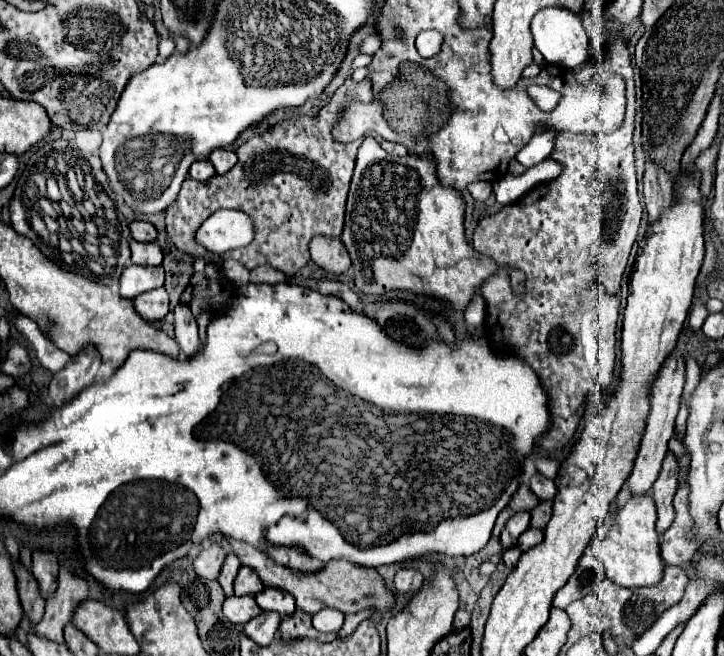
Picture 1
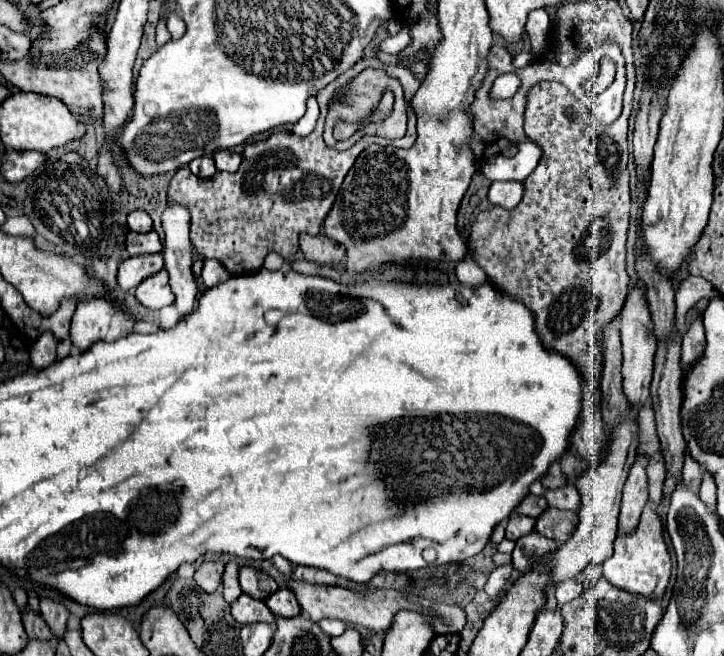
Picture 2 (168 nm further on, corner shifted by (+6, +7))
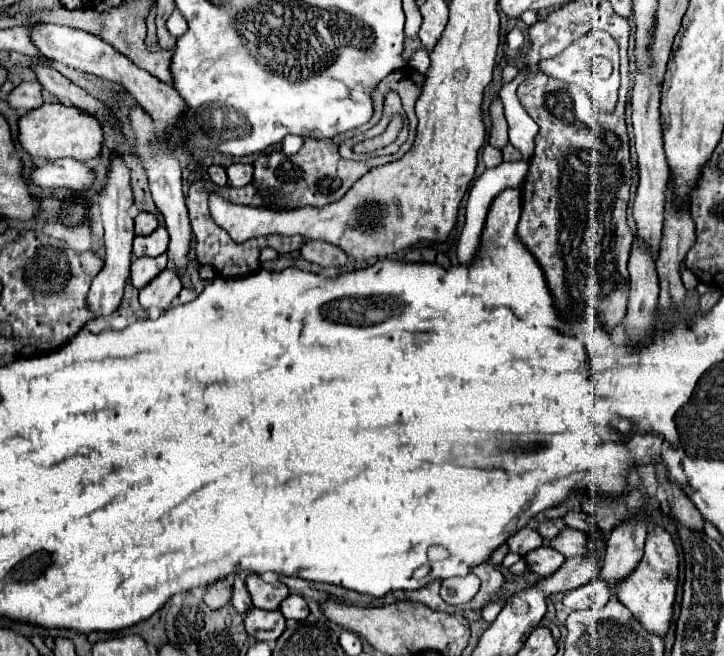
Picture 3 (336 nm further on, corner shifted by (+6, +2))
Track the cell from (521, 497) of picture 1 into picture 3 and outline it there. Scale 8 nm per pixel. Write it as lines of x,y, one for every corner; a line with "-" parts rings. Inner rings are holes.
545,520
541,526
539,526
539,534
545,538
545,540
553,540
557,538
557,534
561,530
565,530
567,524
563,520

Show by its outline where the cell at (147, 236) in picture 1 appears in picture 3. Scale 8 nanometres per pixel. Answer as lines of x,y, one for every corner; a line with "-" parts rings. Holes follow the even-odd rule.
139,212
137,218
135,218
135,234
141,234
141,236
147,236
151,234
155,228
159,226
157,218
149,212

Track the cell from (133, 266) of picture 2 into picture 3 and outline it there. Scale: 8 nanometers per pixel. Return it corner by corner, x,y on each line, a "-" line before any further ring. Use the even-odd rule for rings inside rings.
161,254
157,258
137,258
131,264
131,284
135,288
143,288
165,268
167,268
167,254

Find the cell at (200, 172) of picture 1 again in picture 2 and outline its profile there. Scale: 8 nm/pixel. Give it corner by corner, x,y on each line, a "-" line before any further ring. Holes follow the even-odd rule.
197,157
189,163
189,169
193,175
199,175
199,177
211,177
215,175
215,163
211,157

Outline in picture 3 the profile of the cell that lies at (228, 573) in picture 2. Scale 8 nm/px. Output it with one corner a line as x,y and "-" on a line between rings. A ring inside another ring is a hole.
235,578
235,592
233,592
231,604
235,606
235,610
237,610
239,614
249,612
251,606
253,606
253,604
251,604
251,596
249,596
249,592
247,592
247,586
245,586
245,582
243,582
241,578

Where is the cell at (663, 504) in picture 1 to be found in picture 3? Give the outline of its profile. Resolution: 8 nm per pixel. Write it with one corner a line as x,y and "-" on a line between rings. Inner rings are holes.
647,464
643,468
637,468
637,474
647,490
649,496
655,496
655,490
657,490
657,480
655,480
655,466
653,464

